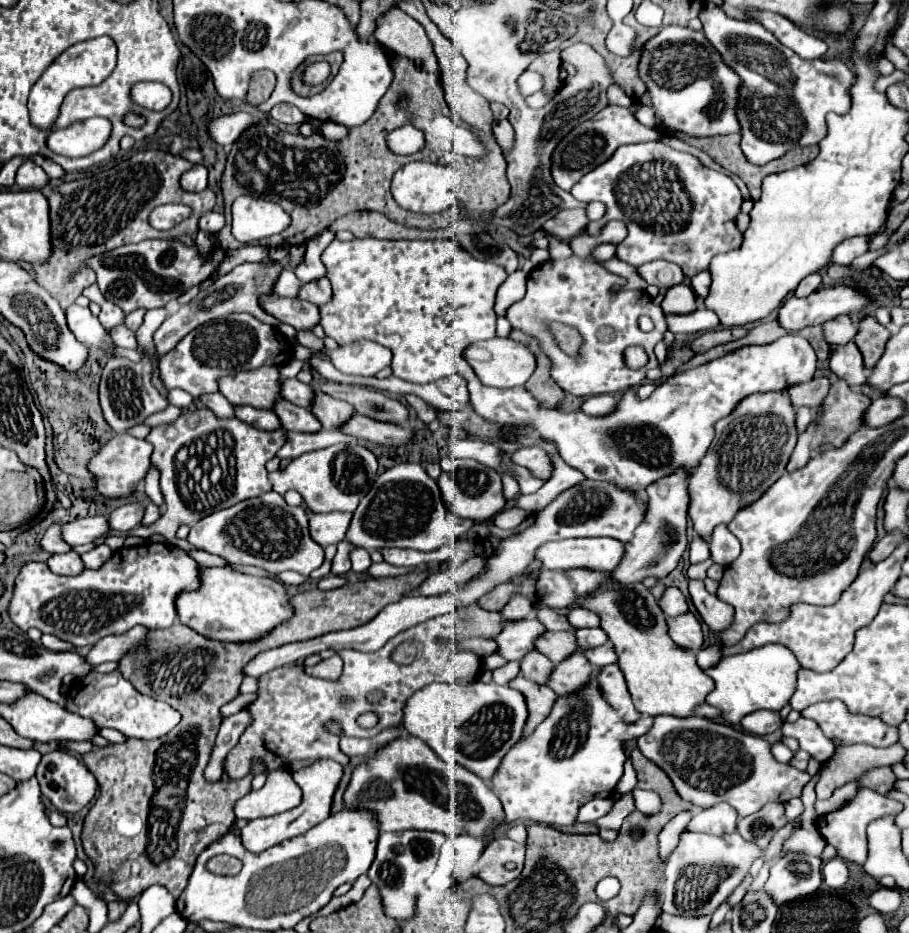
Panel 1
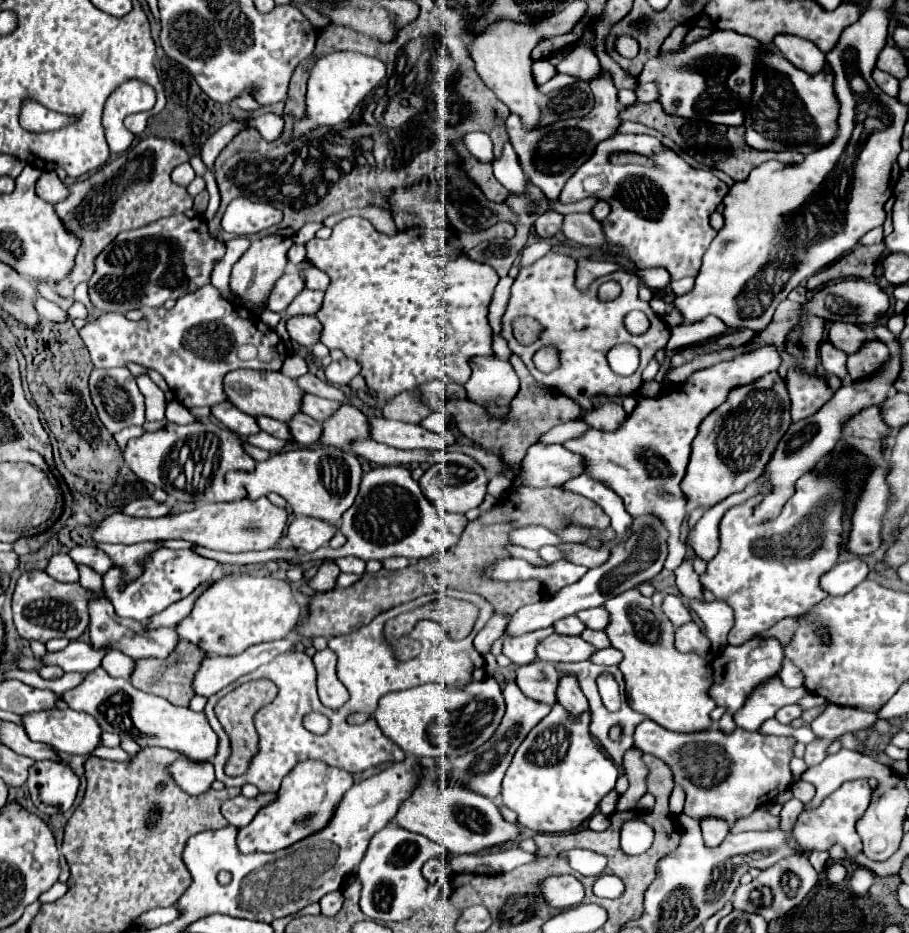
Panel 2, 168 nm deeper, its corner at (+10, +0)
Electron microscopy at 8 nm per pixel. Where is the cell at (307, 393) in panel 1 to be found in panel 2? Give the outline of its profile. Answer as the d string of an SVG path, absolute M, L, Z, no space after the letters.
M304 394L302 396L302 402L300 402L300 410L308 416L312 416L314 420L322 422L324 418L328 418L340 404L338 402L332 402L332 400L326 400L326 398L320 398L320 396L314 396L314 394Z

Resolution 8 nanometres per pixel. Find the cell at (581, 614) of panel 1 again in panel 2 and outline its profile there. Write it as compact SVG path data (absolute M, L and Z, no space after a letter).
M604 608L580 610L576 612L576 616L584 622L586 628L592 628L592 630L604 630L608 624L608 612L604 612Z

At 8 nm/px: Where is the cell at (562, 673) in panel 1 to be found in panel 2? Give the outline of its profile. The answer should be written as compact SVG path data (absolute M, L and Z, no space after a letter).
M560 672L556 698L558 698L558 704L562 704L574 716L588 712L588 700L578 684L578 678L572 672Z

